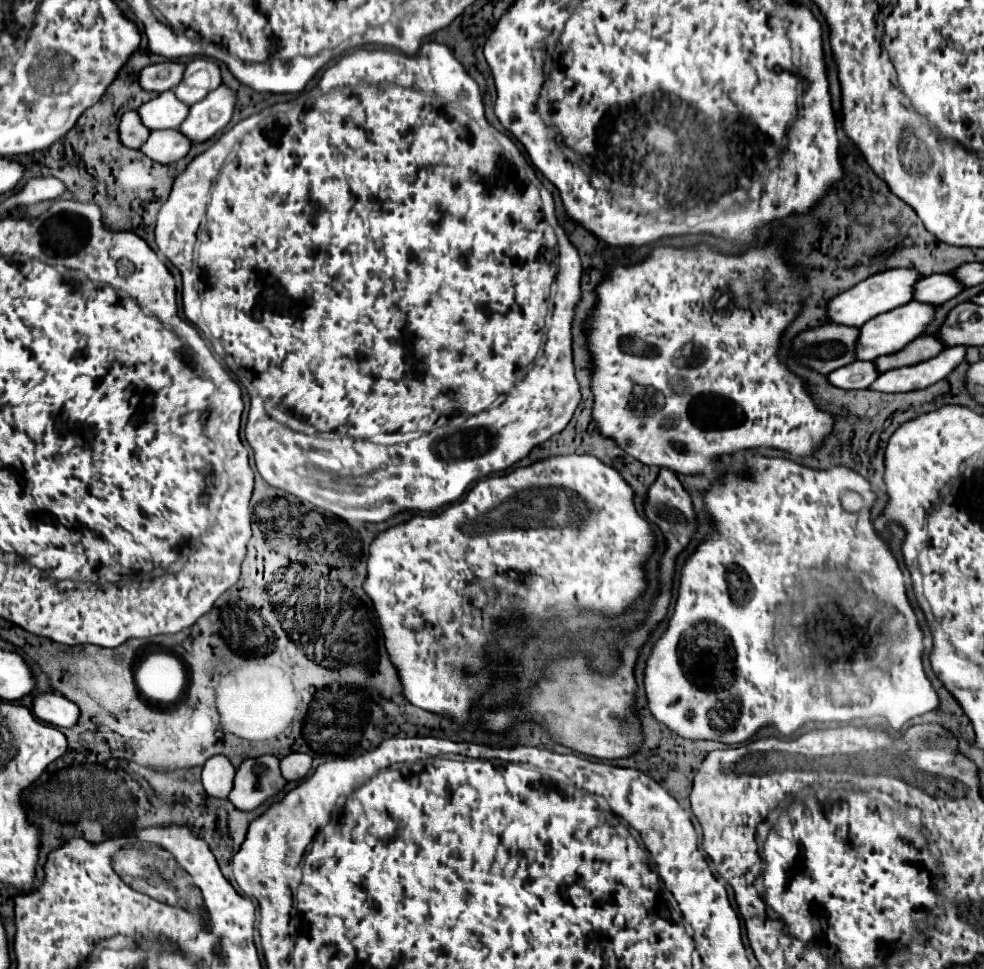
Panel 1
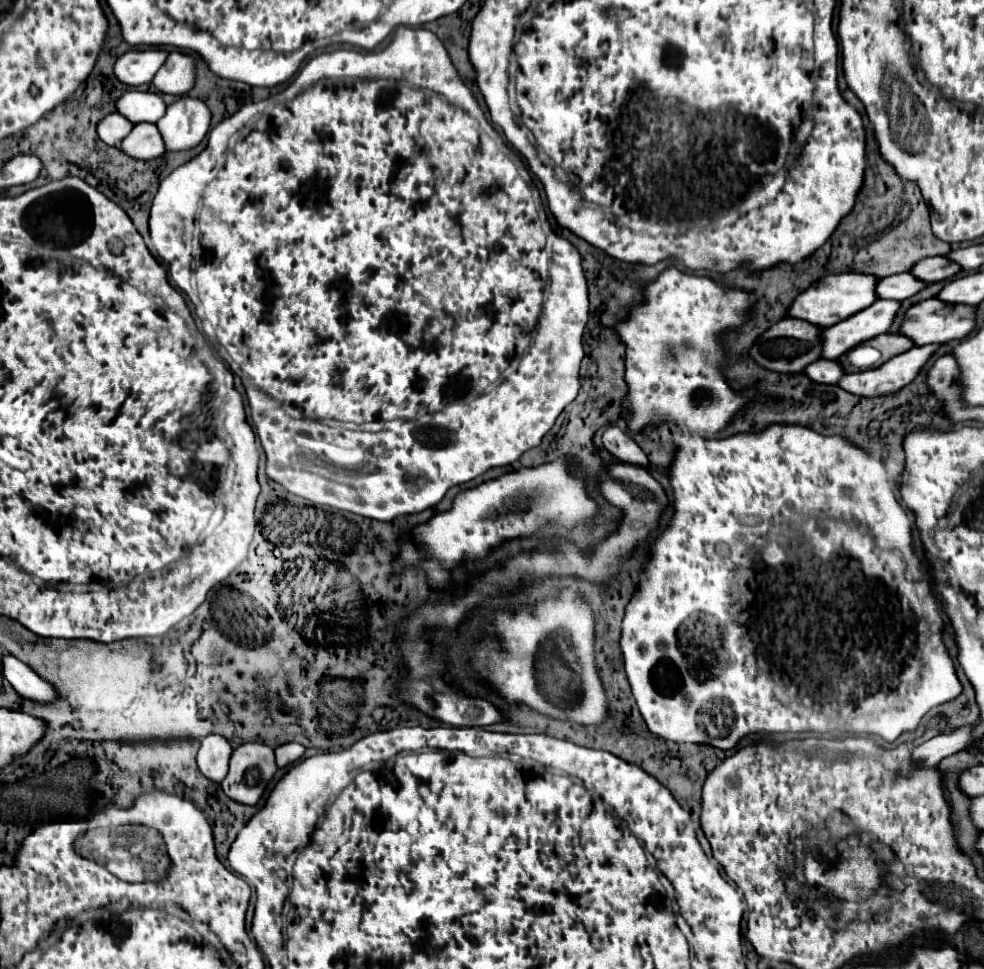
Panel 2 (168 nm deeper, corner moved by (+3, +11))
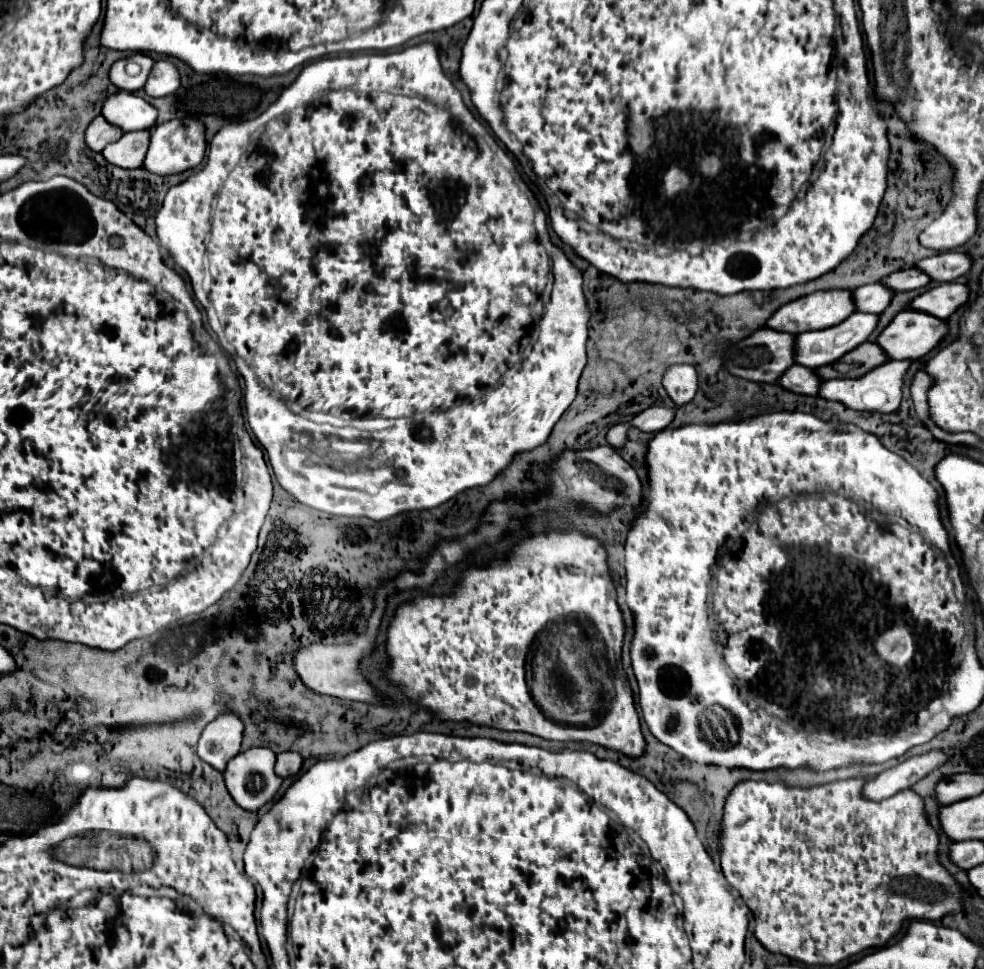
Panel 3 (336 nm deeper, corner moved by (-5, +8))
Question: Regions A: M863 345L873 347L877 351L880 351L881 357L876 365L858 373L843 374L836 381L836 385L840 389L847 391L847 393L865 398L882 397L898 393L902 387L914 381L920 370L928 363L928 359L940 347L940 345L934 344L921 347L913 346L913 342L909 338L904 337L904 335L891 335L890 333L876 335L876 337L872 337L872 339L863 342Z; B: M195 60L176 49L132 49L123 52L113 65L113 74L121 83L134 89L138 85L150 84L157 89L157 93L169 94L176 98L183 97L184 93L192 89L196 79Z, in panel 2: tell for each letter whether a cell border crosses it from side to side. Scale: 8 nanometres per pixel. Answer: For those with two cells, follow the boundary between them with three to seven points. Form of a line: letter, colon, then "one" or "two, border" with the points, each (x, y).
A: two, border (914, 346), (895, 354), (876, 365)
B: two, border (169, 49), (166, 58), (151, 78), (151, 82)

